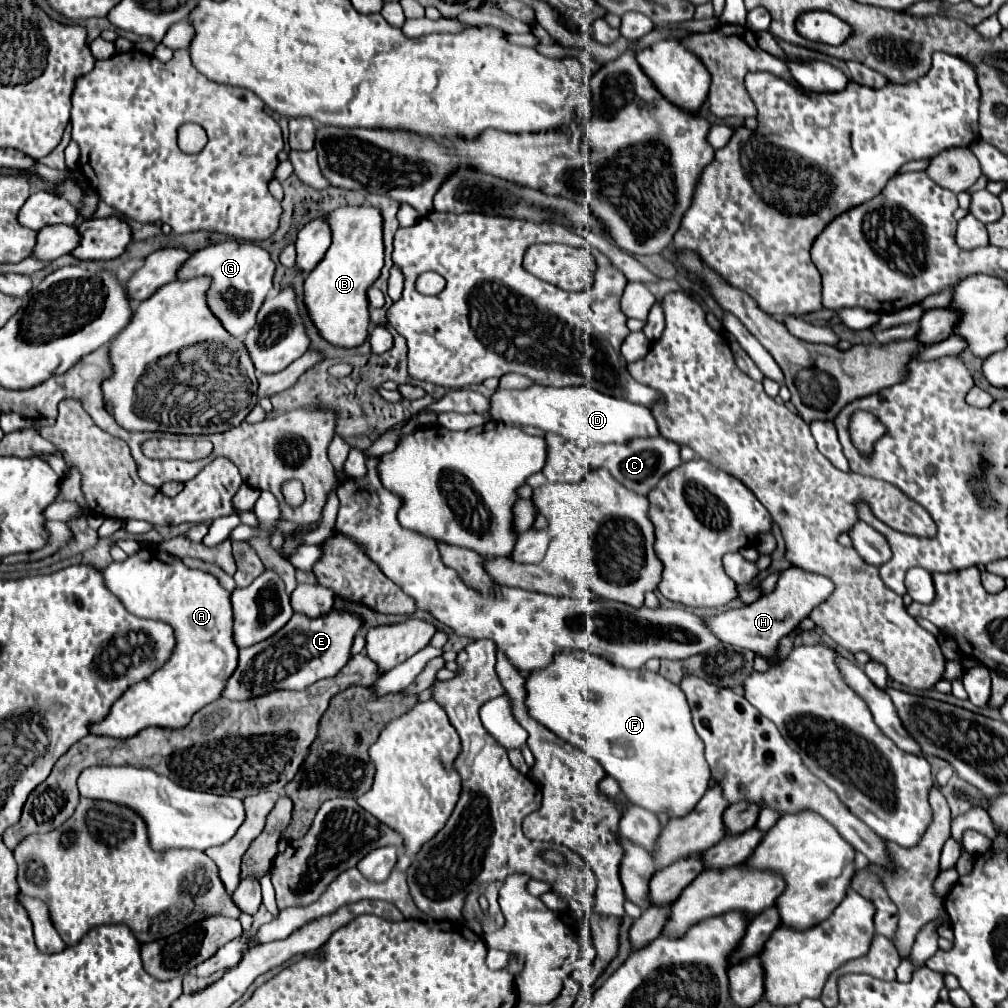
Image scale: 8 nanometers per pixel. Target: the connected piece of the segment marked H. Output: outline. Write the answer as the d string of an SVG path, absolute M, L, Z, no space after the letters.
M790 566L780 572L772 594L766 594L742 608L730 608L716 616L704 616L702 620L706 622L706 626L710 626L710 630L714 630L714 634L718 634L722 642L748 648L762 656L774 656L778 640L790 634L802 618L806 618L820 602L824 602L832 594L832 590L834 584L826 576Z

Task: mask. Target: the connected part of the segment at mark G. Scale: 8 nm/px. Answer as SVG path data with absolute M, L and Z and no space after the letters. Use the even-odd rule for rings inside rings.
M228 240L228 242L220 242L220 244L212 244L206 246L198 252L194 252L176 272L176 280L190 280L190 278L200 278L200 276L208 276L210 278L210 290L206 292L206 302L212 310L212 314L222 322L224 330L228 334L234 334L234 338L242 338L252 326L254 326L254 318L264 302L264 298L268 296L268 292L272 290L272 276L274 276L274 262L270 260L270 254L260 248L254 242L236 242L236 240ZM228 290L236 290L240 294L250 294L248 298L248 308L242 314L234 314L230 310L230 304L226 302L224 294Z

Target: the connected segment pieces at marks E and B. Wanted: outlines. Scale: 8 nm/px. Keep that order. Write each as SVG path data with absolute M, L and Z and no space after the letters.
M334 610L314 620L294 614L294 618L290 618L290 622L266 642L240 650L238 666L228 678L222 696L242 702L268 694L270 690L306 690L318 680L336 676L350 658L350 646L360 626L362 622L358 616L340 614Z
M338 208L324 216L332 230L332 244L322 262L304 282L304 304L318 334L338 348L356 348L364 344L370 318L366 290L380 276L384 266L382 216L376 208Z

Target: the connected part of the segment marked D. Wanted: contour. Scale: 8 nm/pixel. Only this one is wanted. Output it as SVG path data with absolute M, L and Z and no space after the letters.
M534 384L524 390L498 388L490 398L488 414L458 414L458 412L438 414L438 424L446 426L448 430L470 430L492 420L504 422L504 424L536 426L536 428L542 428L544 432L564 436L578 448L588 448L588 446L606 444L606 442L628 442L630 438L658 436L656 420L650 408L606 396L590 386L552 388L552 386Z

